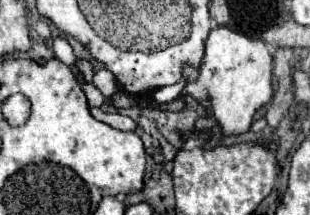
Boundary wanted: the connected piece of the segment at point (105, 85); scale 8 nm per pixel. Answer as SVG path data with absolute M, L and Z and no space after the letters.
M99 69L99 71L95 71L91 83L103 93L105 99L109 99L109 97L117 91L117 81L115 81L115 77L113 77L107 69Z

